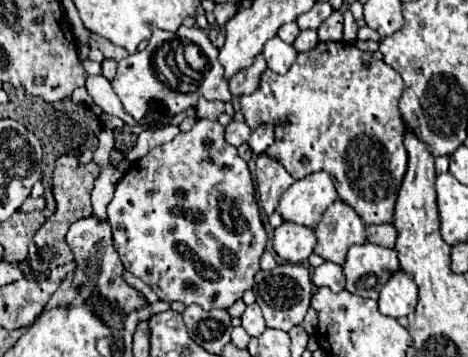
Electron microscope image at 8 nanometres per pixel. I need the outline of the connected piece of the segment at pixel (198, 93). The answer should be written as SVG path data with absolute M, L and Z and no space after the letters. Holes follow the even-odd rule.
M181 26L175 34L165 34L163 30L155 30L149 46L143 52L129 54L117 64L117 76L111 82L115 94L123 102L123 108L127 114L131 114L135 120L145 118L153 102L161 102L169 116L177 116L189 108L195 108L201 98L205 100L231 100L229 84L225 80L225 70L219 62L219 50L211 44L207 30L193 26ZM181 46L187 50L187 46L195 46L199 52L199 66L181 66Z

